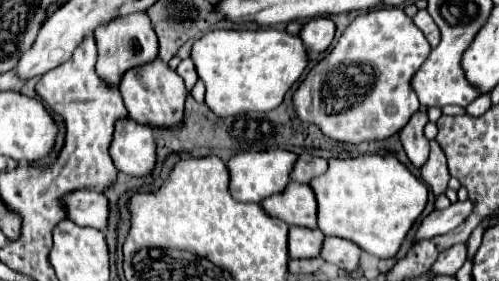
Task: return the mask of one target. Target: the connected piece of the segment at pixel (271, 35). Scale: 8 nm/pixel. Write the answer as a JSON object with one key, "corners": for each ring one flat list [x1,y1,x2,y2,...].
{"corners":[[217,29,195,41,191,59,195,61,199,79,207,87,205,103,215,115,229,117,277,109,285,93,305,71,307,49,297,35,289,35,285,29]]}

